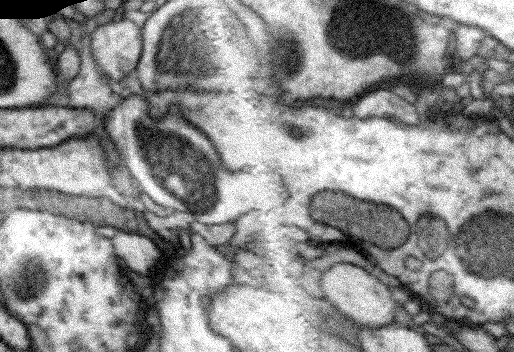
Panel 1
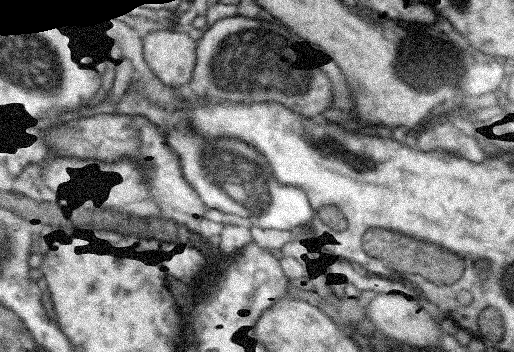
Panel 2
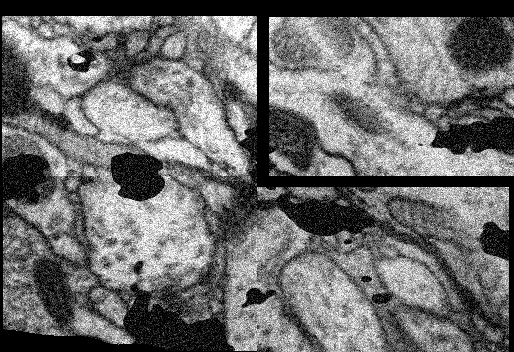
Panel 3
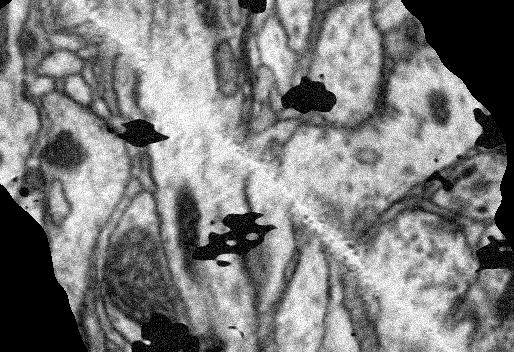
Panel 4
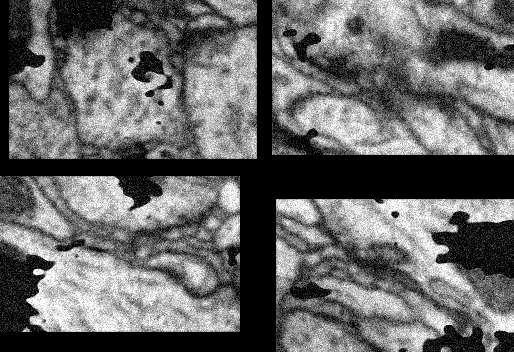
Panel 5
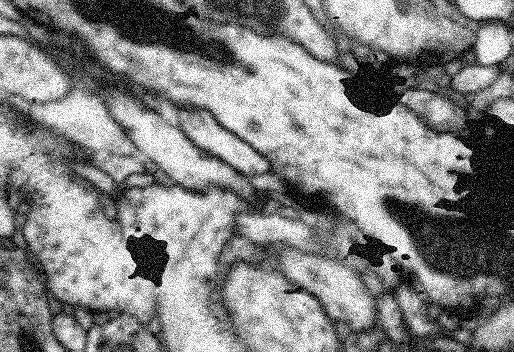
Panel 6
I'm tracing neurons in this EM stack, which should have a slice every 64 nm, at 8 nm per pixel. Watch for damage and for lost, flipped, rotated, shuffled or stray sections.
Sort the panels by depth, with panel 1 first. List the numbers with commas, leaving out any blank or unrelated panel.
1, 2, 3, 4, 5, 6

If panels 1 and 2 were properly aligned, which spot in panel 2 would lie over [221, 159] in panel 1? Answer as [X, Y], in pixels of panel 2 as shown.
[273, 168]

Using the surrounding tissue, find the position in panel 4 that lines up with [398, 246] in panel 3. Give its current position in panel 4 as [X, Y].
[259, 67]

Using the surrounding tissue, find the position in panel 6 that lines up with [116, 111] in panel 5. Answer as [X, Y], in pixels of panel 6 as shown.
[82, 274]

